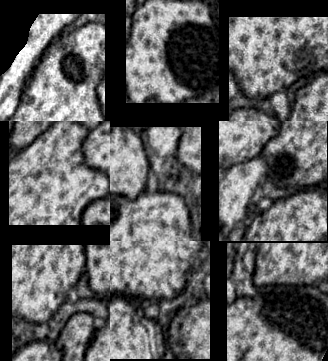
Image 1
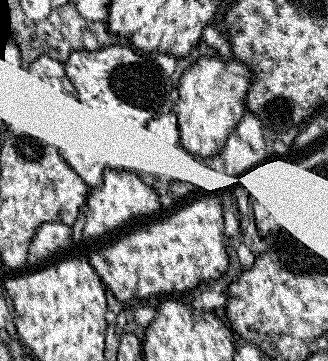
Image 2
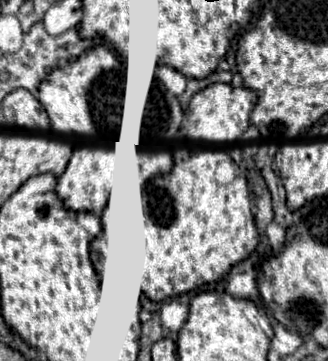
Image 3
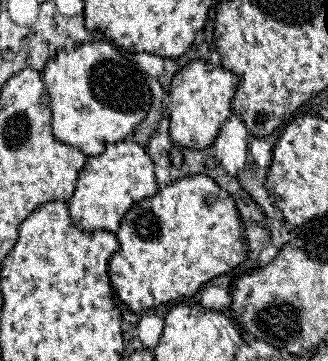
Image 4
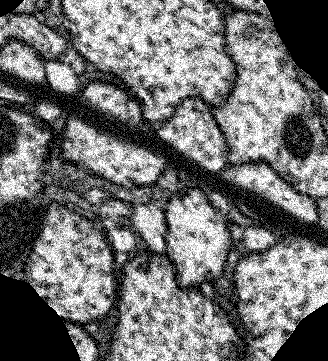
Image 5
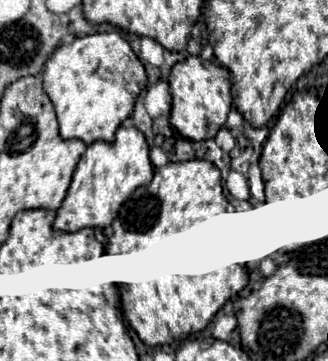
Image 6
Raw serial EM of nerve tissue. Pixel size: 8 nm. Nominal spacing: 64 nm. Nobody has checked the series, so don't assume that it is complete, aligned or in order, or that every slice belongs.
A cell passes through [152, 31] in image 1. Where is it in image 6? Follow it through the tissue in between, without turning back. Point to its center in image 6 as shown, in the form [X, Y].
[95, 80]

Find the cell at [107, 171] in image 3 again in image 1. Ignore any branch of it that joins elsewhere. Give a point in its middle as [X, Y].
[113, 163]

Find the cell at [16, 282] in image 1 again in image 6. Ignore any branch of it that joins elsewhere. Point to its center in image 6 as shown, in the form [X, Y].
[56, 344]

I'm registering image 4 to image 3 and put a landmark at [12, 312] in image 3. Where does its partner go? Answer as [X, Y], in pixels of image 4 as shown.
[12, 334]

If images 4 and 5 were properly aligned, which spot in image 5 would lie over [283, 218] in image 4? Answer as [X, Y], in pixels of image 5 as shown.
[63, 207]

